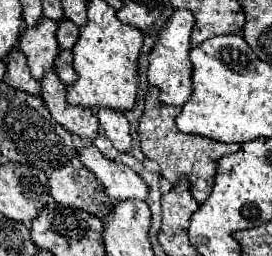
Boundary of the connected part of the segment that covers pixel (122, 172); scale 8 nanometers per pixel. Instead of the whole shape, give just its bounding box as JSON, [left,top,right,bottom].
[79,144,147,200]

